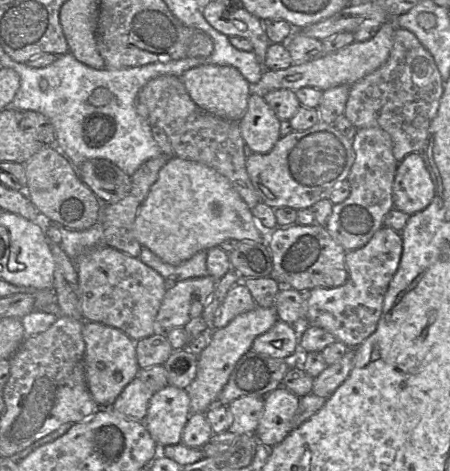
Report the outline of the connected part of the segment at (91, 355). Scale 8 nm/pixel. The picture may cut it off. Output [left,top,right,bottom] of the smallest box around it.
[83,321,139,408]

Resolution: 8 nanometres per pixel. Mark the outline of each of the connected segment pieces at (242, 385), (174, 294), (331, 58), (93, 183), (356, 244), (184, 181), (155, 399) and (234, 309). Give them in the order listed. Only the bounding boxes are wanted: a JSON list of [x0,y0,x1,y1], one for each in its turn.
[[217,350,292,406],[156,275,217,334],[253,19,396,96],[76,159,131,204],[325,128,399,252],[134,156,268,265],[143,385,190,448],[212,281,258,329]]

